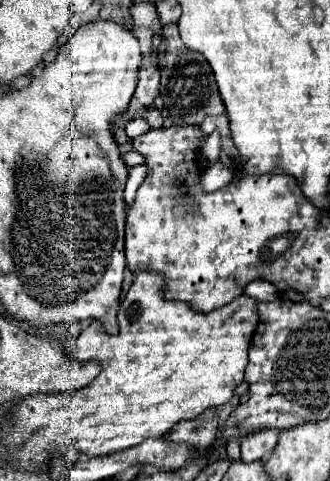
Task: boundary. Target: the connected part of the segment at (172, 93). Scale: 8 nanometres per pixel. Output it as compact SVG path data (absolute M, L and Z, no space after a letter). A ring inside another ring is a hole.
M164 25L158 65L162 71L160 97L164 101L166 115L174 125L200 125L210 115L226 115L220 91L216 87L214 73L202 55L184 45L178 33L178 25Z

